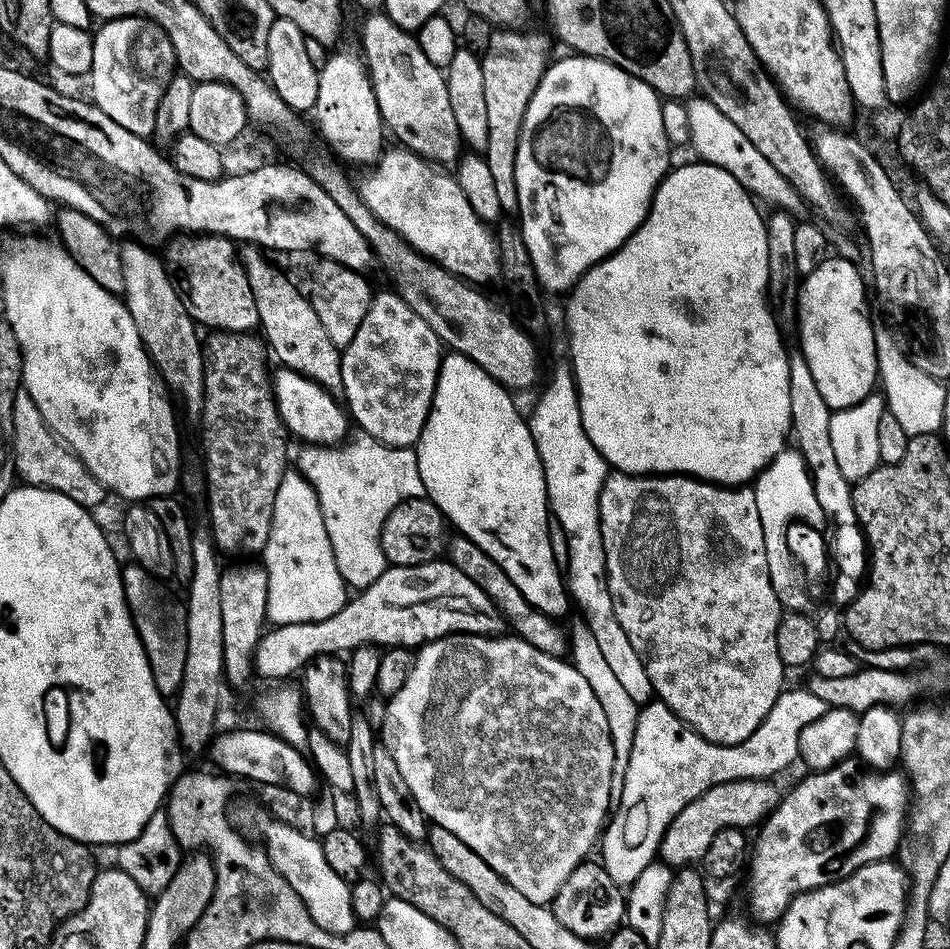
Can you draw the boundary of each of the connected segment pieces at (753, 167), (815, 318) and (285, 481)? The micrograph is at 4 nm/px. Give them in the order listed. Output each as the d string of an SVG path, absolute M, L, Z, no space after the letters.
M696 94L687 101L686 107L689 116L689 138L690 148L697 152L699 159L705 164L713 164L722 170L726 170L747 190L757 201L765 200L773 209L783 210L787 213L796 214L802 208L800 195L790 186L770 162L766 162L766 157L758 154L754 147L754 142L714 106L714 102L704 99L703 95Z
M827 258L799 285L798 333L799 351L803 352L818 385L818 394L826 398L826 406L833 410L849 408L873 395L878 384L875 330L873 317L868 314L868 296L864 293L864 280L848 258Z
M299 471L284 473L274 498L269 540L262 553L268 575L267 619L276 626L320 623L338 614L346 603L346 585L342 574L338 574L336 550L326 534L322 510L316 507L315 499L316 491Z

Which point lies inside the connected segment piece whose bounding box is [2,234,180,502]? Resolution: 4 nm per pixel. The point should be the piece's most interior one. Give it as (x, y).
(85, 366)

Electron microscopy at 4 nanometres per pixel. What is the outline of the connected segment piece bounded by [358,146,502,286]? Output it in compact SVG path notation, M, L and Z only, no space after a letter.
M403 146L389 147L381 151L375 164L367 169L364 181L358 184L358 191L363 203L390 230L394 230L414 251L440 264L447 270L468 281L473 286L485 286L491 280L500 280L500 249L498 241L490 231L489 225L474 214L466 194L458 186L455 175L446 173L431 160L424 160Z

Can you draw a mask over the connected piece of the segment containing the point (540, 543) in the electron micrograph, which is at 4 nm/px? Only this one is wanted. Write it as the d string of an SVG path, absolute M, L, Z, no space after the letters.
M449 351L440 361L440 373L436 379L436 389L432 399L432 409L428 411L428 420L424 424L424 429L420 435L414 451L418 458L418 474L424 483L424 490L427 499L435 504L438 511L442 513L445 521L449 525L456 527L455 531L459 535L465 536L474 546L478 546L487 554L496 565L506 574L506 578L518 588L522 598L530 607L541 612L546 617L557 618L564 616L570 609L570 597L566 587L565 577L562 575L562 568L556 565L556 554L552 550L554 541L548 536L548 525L550 523L550 505L548 503L548 491L544 481L544 471L540 465L540 455L536 449L534 438L528 429L527 419L516 409L516 404L511 400L509 389L496 383L496 380L490 374L486 374L470 358L466 358L460 352Z

